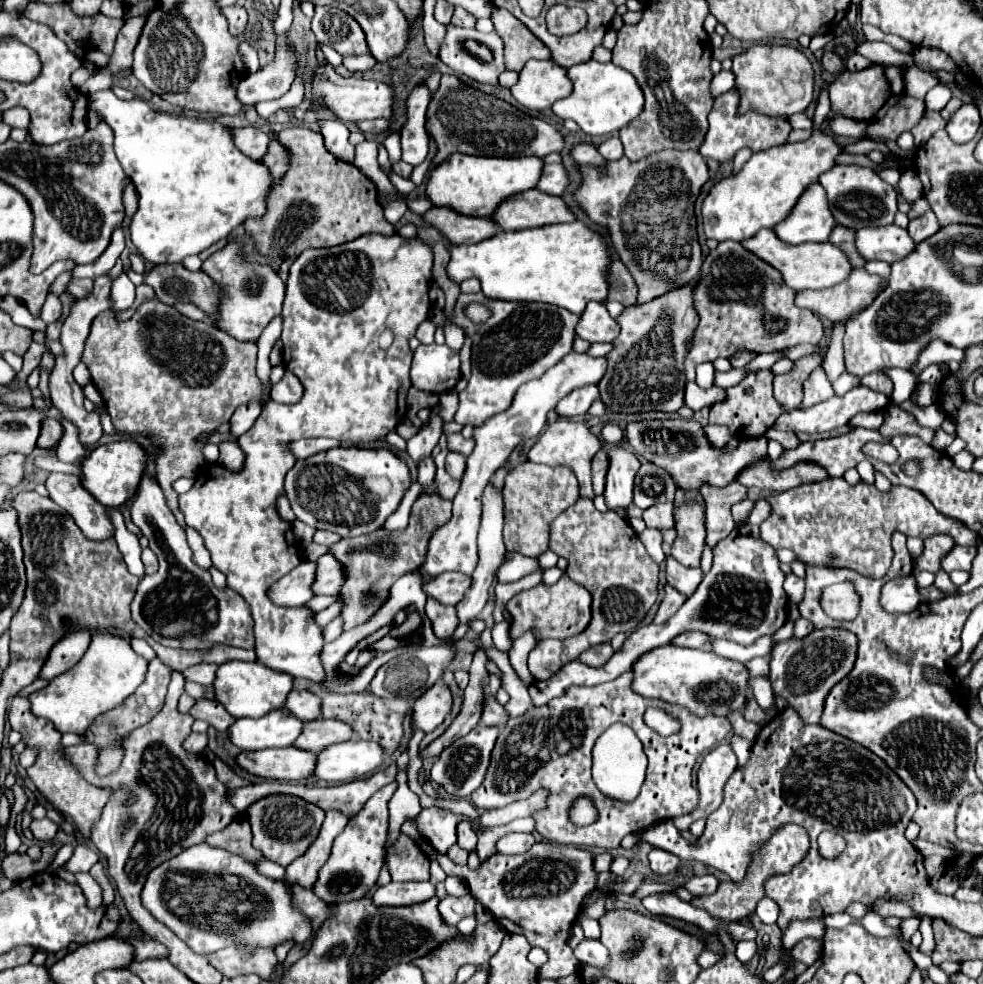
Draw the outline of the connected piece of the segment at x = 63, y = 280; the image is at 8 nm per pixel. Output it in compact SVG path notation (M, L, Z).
M65 272L65 274L61 274L53 284L51 284L51 288L49 288L49 294L55 294L55 296L61 296L63 294L63 290L65 290L65 286L69 284L69 280L71 280L71 272Z

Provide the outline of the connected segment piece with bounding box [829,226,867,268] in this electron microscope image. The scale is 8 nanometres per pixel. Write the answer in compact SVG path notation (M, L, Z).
M837 226L829 238L835 246L839 246L851 260L853 268L861 268L865 266L865 258L861 258L861 254L857 254L857 248L855 248L855 230L849 230L847 226Z

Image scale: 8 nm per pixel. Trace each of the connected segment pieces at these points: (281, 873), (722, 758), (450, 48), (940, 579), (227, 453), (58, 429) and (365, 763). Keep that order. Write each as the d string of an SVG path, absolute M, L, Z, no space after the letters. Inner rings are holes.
M263 858L263 862L257 864L257 868L259 868L261 872L265 872L267 876L271 876L271 878L277 878L277 880L283 880L283 878L285 878L285 868L281 868L281 866L265 860L265 858Z
M729 742L719 744L715 750L711 750L697 772L697 790L699 790L699 804L693 814L685 814L681 818L675 818L675 826L679 832L687 830L691 822L697 818L707 818L709 812L717 810L723 802L723 786L731 778L731 774L737 768L737 756L731 750Z
M447 24L445 26L445 38L439 48L439 60L449 66L457 74L465 74L475 82L481 84L497 84L499 74L505 70L503 64L503 42L501 38L491 32L491 34L481 34L477 30L461 28ZM473 40L489 50L487 58L479 58L477 54L467 52L465 42Z
M943 570L939 571L936 574L934 585L942 592L949 595L954 595L958 592L958 587L951 582L949 574L944 572Z
M223 442L219 444L219 450L221 450L221 456L219 456L219 464L233 470L233 472L239 472L243 468L243 460L245 460L245 454L243 450L239 448L239 444L231 444L231 442Z
M47 418L47 420L43 420L43 428L41 428L41 436L37 440L37 446L39 448L51 448L63 438L63 434L65 434L63 424L55 418Z
M349 740L319 752L315 776L325 782L353 782L373 774L383 762L383 748L377 742Z

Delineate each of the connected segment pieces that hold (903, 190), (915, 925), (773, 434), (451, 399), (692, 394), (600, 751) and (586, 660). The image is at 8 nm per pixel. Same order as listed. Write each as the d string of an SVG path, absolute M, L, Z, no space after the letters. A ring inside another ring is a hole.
M911 170L903 172L901 182L899 182L899 194L907 202L915 202L917 198L923 196L923 186L921 186L921 180L919 180L919 176L915 172L911 172Z
M907 918L907 920L903 920L901 926L899 926L899 930L901 930L901 934L903 934L905 940L910 940L911 936L919 930L919 918Z
M770 428L765 436L768 440L779 442L785 449L795 449L801 443L794 433L779 431L773 428Z
M455 389L440 394L439 403L441 405L440 416L444 422L453 421L454 415L459 406L459 396Z
M687 382L685 386L685 404L691 410L701 410L705 406L711 406L713 402L719 402L725 398L725 390L711 386L711 388L699 388L695 382Z
M621 723L611 725L596 740L593 748L593 781L609 798L619 802L633 802L641 790L647 770L647 756L643 745L633 730ZM637 746L637 748L633 748Z
M599 644L599 646L593 646L591 650L583 652L583 654L579 656L579 660L581 660L583 664L587 664L587 666L599 668L599 666L603 666L605 662L609 662L611 656L613 656L611 644Z

